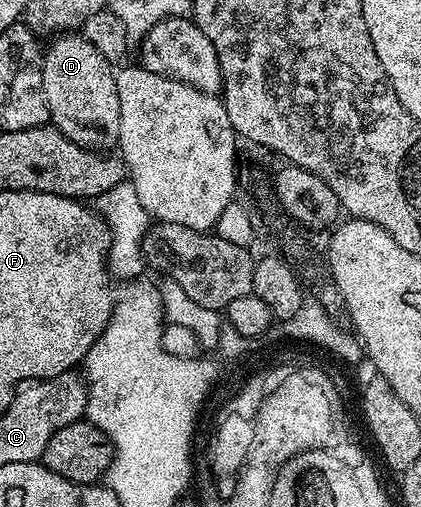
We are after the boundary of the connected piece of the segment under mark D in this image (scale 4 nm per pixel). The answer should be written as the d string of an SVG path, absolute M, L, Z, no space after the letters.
M61 34L43 52L43 94L49 107L49 120L71 142L80 148L91 148L104 153L117 143L119 134L119 94L114 65L103 58L89 40L80 34Z

